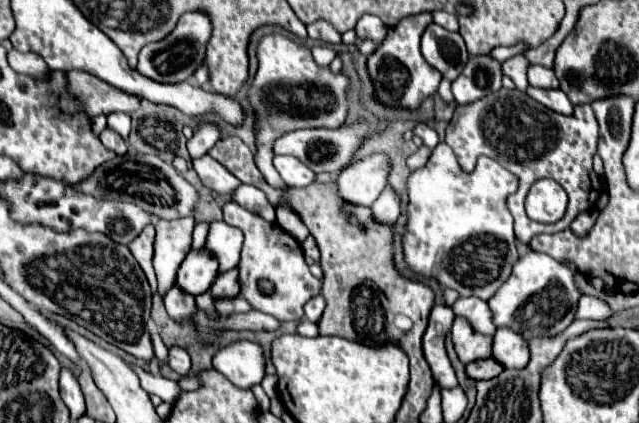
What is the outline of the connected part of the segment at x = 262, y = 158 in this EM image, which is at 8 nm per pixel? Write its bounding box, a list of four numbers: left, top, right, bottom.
[250,36,346,190]

